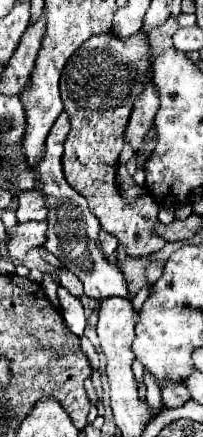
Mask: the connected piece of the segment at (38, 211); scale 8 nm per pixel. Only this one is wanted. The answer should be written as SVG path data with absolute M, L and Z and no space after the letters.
M28 190L18 196L18 210L16 210L18 222L30 222L30 220L46 220L46 204L42 200L42 192Z

